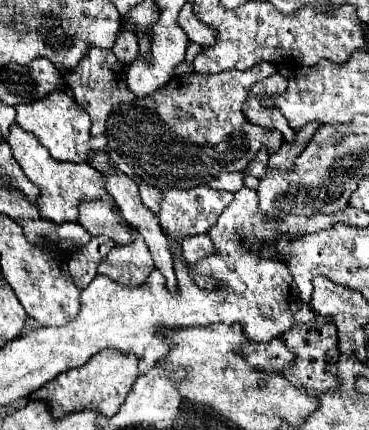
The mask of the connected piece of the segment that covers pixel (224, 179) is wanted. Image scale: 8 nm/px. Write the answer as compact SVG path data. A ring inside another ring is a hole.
M232 172L232 174L220 174L214 180L210 180L210 188L216 190L228 190L228 192L238 192L242 188L242 172Z

